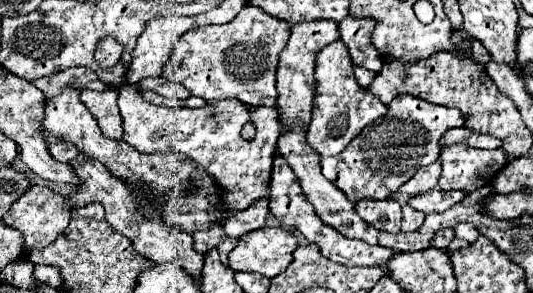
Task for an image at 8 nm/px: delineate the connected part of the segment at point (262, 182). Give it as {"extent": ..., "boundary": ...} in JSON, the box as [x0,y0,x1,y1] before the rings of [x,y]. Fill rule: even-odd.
{"extent":[119,85,281,213],"boundary":[[[135,85],[119,87],[119,111],[125,123],[125,141],[135,147],[139,153],[165,153],[173,149],[197,163],[209,177],[215,179],[221,189],[221,207],[227,213],[237,213],[247,209],[255,199],[269,195],[271,167],[277,137],[281,133],[279,113],[273,107],[255,107],[249,111],[245,103],[237,99],[209,101],[203,107],[165,107],[147,103]],[[253,123],[255,137],[243,139],[241,129]]]}

